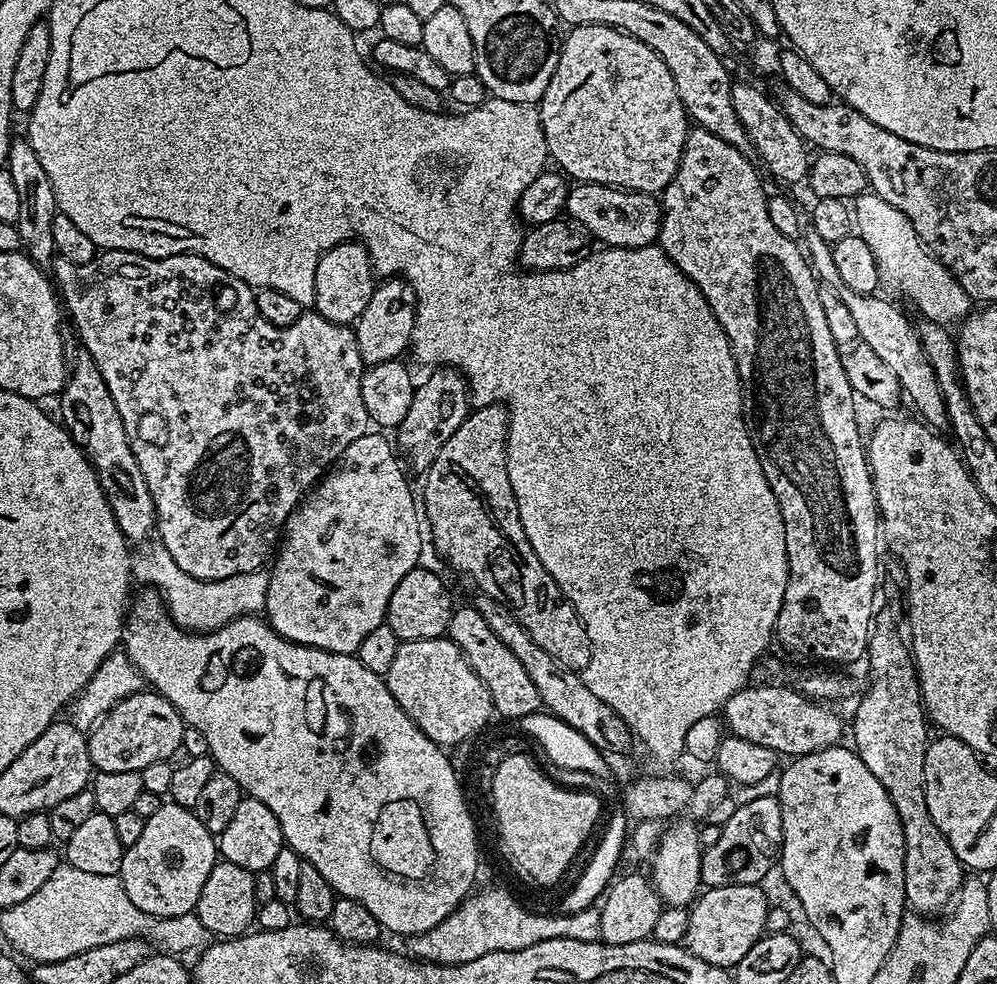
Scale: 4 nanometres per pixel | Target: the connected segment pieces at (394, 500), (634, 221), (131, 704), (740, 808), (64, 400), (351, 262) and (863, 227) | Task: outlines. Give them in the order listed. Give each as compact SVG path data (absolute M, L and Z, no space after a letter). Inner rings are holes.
M369 430L362 438L358 438L358 442L350 442L350 446L346 446L346 450L336 459L336 463L332 465L327 475L300 501L300 505L289 514L288 520L284 524L282 543L279 545L278 555L275 557L276 565L274 565L274 560L268 572L264 612L268 623L272 626L272 631L290 642L347 656L355 654L358 646L362 646L362 640L366 638L366 634L370 634L370 630L374 630L374 626L385 623L390 606L390 594L394 594L394 586L398 586L398 582L402 582L402 578L406 578L406 574L410 574L410 570L414 570L421 563L420 551L423 550L424 544L426 548L426 536L422 531L422 512L418 507L417 497L416 500L412 497L412 488L408 485L403 470L400 469L402 460L393 441L389 437L388 441L384 436L387 435L376 430Z
M576 182L568 189L567 215L578 221L593 241L610 248L641 248L656 244L664 217L661 201L651 192L631 192L608 184Z
M141 690L128 695L103 717L87 735L87 753L95 771L104 773L121 773L123 771L140 772L153 762L169 761L176 752L180 752L184 742L185 723L177 710L167 698L155 690Z
M775 795L756 796L737 803L730 822L720 825L718 842L703 849L700 857L700 883L704 888L727 884L760 884L778 864L782 838L782 806Z
M77 352L76 357L71 357L70 375L58 396L58 419L72 435L72 441L92 461L92 468L120 529L129 541L144 540L156 532L156 511L154 498L150 498L150 486L146 486L142 466L138 466L138 458L134 458L134 450L130 450L130 438L126 434L122 414L118 414L116 399L106 386L106 378L102 378L102 370L98 370L89 352Z
M359 242L339 244L322 254L318 270L314 270L314 310L335 324L355 325L370 303L373 287L374 273L368 249Z
M865 190L854 200L854 224L866 246L874 250L881 277L887 283L889 280L921 312L919 315L923 319L952 326L969 315L970 301L966 290L950 275L946 266L942 266L942 262L932 257L902 210L894 210L894 206L877 192Z

